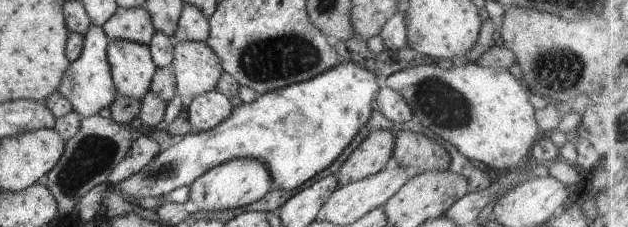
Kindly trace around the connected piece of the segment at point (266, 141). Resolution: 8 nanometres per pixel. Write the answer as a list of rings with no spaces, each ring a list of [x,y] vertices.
[[[342,59],[341,63],[337,63],[333,69],[313,79],[257,95],[255,101],[233,107],[231,115],[209,131],[195,131],[173,140],[172,144],[167,149],[161,150],[161,153],[145,169],[131,175],[123,183],[114,186],[110,184],[110,189],[115,188],[121,195],[128,194],[135,199],[162,197],[177,187],[190,186],[193,180],[221,163],[227,163],[232,159],[249,158],[259,159],[269,169],[273,188],[291,191],[319,175],[343,153],[343,149],[353,141],[359,129],[369,121],[379,90],[377,77],[372,70]]]

